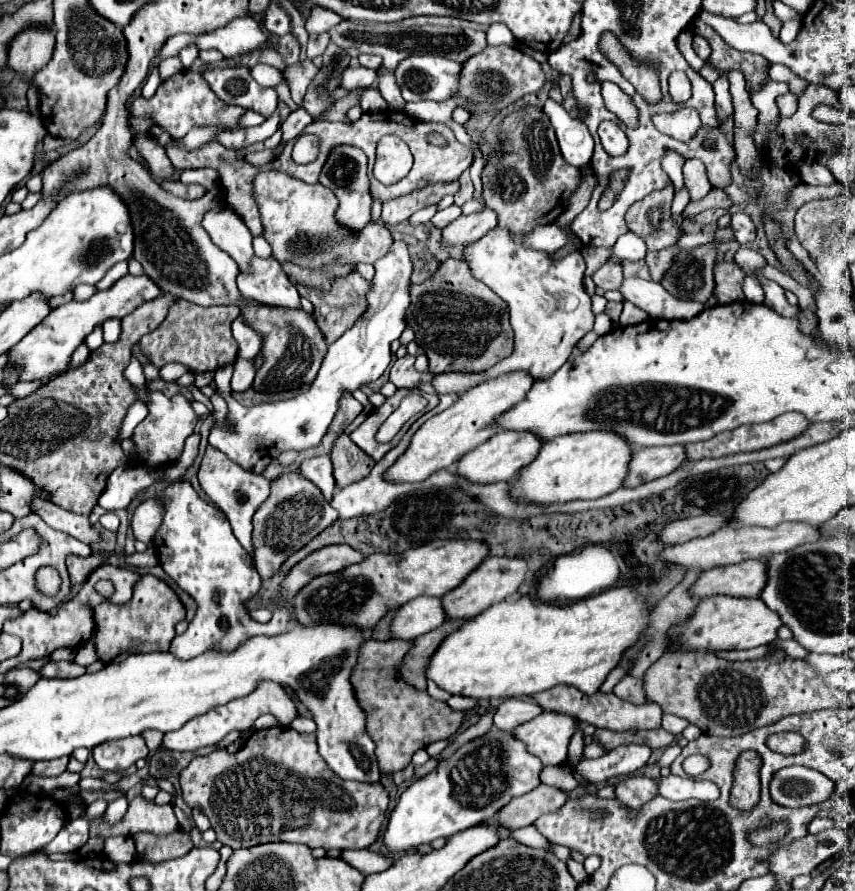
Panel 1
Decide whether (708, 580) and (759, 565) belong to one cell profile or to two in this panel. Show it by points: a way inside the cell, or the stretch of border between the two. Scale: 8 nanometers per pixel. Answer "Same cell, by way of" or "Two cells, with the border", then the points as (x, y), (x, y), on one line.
Same cell, by way of (734, 582)

